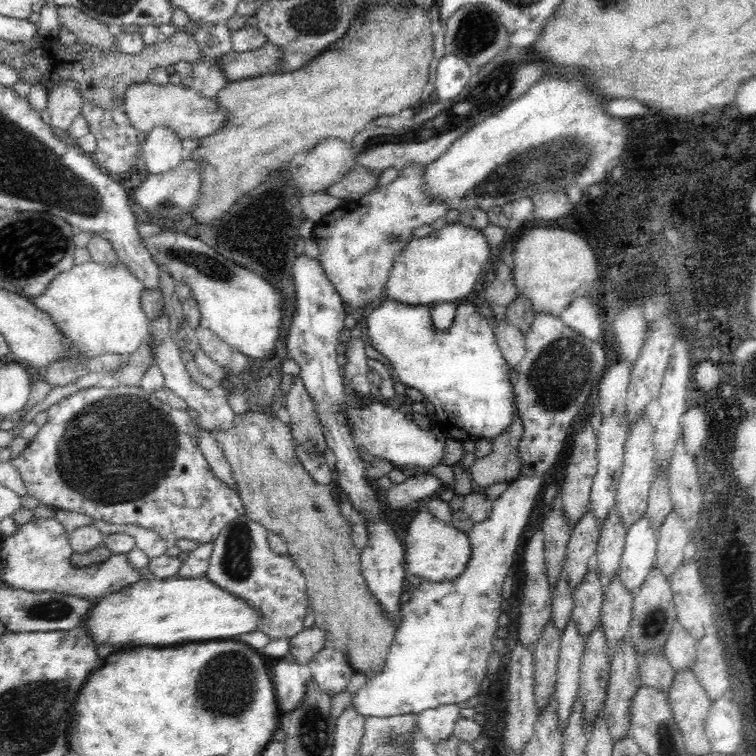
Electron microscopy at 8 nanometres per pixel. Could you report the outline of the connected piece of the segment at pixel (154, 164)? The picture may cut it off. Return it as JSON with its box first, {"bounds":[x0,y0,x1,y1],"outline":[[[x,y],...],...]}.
{"bounds":[142,126,187,174],"outline":[[[153,126],[146,132],[142,157],[149,174],[172,170],[187,157],[173,127]]]}

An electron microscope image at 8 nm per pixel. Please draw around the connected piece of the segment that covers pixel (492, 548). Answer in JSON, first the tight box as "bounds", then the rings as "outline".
{"bounds":[352,472,548,716],"outline":[[[531,472],[518,476],[494,500],[490,516],[475,523],[469,533],[473,557],[460,576],[446,582],[422,581],[411,587],[411,598],[402,606],[400,628],[396,629],[395,639],[387,654],[385,666],[366,684],[353,694],[352,705],[360,715],[387,716],[422,712],[442,705],[456,705],[464,702],[480,691],[480,683],[486,676],[488,658],[492,654],[492,640],[498,628],[498,616],[502,614],[502,584],[504,576],[516,560],[516,550],[520,538],[530,522],[530,513],[536,506],[538,496],[546,484],[548,474]]]}

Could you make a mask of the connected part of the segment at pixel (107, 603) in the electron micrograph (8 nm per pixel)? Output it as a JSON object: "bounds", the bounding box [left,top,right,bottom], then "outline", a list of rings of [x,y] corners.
{"bounds":[88,578,264,650],"outline":[[[141,578],[136,584],[109,594],[108,597],[98,598],[88,614],[88,637],[96,644],[112,644],[114,650],[126,646],[170,646],[170,644],[184,644],[184,642],[200,642],[200,640],[228,640],[236,634],[256,632],[258,626],[264,624],[264,615],[261,614],[246,599],[230,594],[217,583],[204,578]]]}

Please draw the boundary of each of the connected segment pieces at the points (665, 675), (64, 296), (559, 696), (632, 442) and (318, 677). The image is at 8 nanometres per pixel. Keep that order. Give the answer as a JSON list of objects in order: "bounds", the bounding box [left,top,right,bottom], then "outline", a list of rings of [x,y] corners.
[{"bounds":[639,649,675,693],"outline":[[[661,649],[645,657],[639,665],[639,674],[644,685],[668,693],[670,684],[674,680],[675,670]]]},{"bounds":[32,259,152,356],"outline":[[[91,259],[90,262],[78,264],[58,274],[44,294],[33,298],[32,302],[39,310],[50,314],[61,331],[65,332],[65,338],[72,339],[79,346],[86,346],[86,349],[94,350],[94,355],[130,356],[142,345],[152,326],[152,321],[146,317],[141,306],[141,297],[146,289],[148,288],[145,283],[129,270],[124,260],[116,259],[114,264],[110,264],[109,260],[96,263]]]},{"bounds":[553,619,585,732],"outline":[[[570,619],[561,634],[557,686],[553,694],[557,702],[559,728],[562,732],[572,714],[572,704],[579,698],[580,668],[584,648],[585,639],[580,636],[576,622]]]},{"bounds":[615,412,655,531],"outline":[[[644,412],[641,418],[638,419],[638,422],[629,426],[627,430],[628,437],[624,446],[623,470],[615,500],[615,509],[618,511],[620,520],[626,531],[630,530],[630,526],[636,524],[647,513],[655,467],[652,440],[653,429]]]},{"bounds":[307,646,355,697],"outline":[[[330,646],[322,648],[307,665],[317,689],[332,697],[346,691],[355,672],[346,655]]]}]

